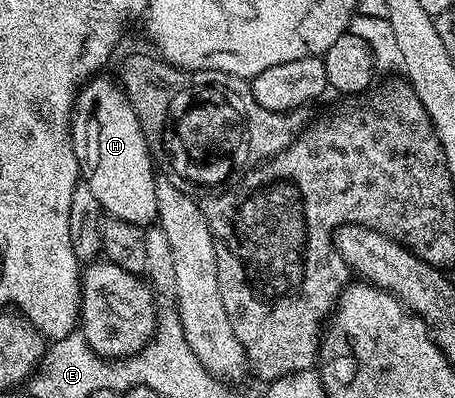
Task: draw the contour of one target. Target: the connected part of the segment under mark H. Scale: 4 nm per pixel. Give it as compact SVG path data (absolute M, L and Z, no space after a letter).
M96 76L86 83L81 90L81 106L83 102L83 131L77 134L77 153L81 167L82 181L97 196L104 211L110 217L129 220L144 228L152 225L158 219L157 212L157 170L153 165L151 150L143 135L141 124L123 95L120 83L114 77Z

